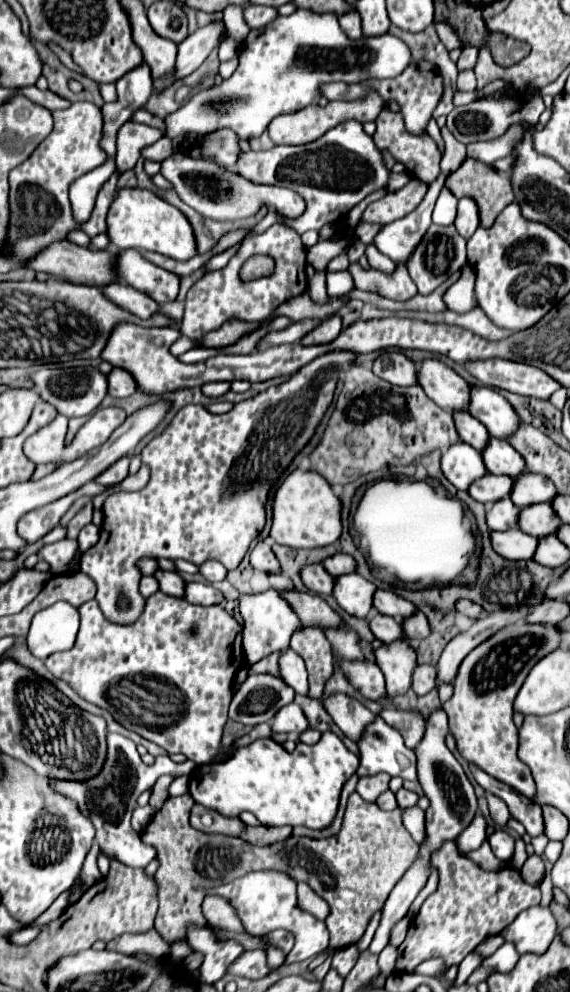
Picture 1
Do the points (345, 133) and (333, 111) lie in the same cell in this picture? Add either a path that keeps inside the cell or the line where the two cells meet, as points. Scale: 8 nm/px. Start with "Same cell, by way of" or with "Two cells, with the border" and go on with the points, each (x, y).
Two cells, with the border (290, 146), (301, 146), (322, 139), (326, 132), (338, 127), (340, 124), (348, 123), (350, 120), (357, 120), (363, 125)

